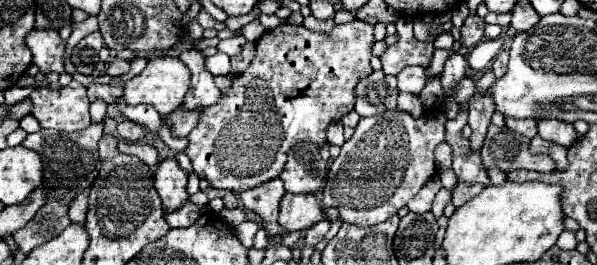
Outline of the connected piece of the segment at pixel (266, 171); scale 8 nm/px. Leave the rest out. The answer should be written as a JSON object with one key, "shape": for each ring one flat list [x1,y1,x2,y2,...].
{"shape":[[353,20,349,24,337,26,331,34,311,32,305,26,281,24,275,30,263,32,255,42,257,54,243,74,233,78,233,86,215,106,209,106,205,120,189,134,189,146,185,154,191,158,193,170,209,180,213,188,227,188,231,192,243,192,255,188,271,178,277,178,285,166,287,150,301,140,309,140,321,146,325,130,331,122,341,120,353,110,355,94,353,88,357,80,371,74,371,46,375,44,373,26,363,20]]}

